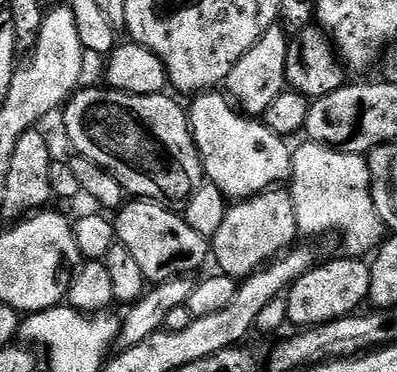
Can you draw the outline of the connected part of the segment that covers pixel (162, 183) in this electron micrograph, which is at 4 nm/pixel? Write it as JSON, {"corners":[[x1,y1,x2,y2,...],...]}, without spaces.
{"corners":[[103,85,86,86,77,89,62,106,64,130,76,149,75,153,113,174,125,192,137,199,161,204,183,203,187,200,192,191,201,185,204,168,200,165,200,153,192,139,192,130,188,127,185,107,168,98,167,93,127,94]]}

